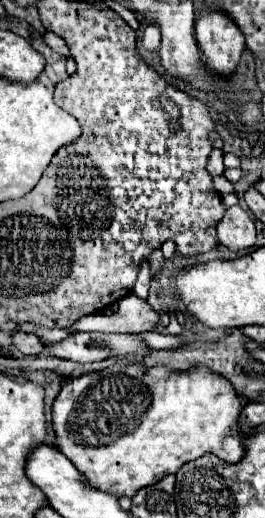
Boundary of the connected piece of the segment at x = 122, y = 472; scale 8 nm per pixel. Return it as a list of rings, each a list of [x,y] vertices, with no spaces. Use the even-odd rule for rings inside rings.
[[[145,364],[113,366],[63,384],[53,402],[55,446],[85,476],[89,486],[101,492],[113,492],[117,498],[133,498],[137,490],[155,484],[167,474],[177,474],[183,464],[201,458],[205,452],[215,454],[227,464],[239,462],[245,454],[243,436],[237,428],[241,408],[243,402],[237,392],[233,392],[229,380],[213,376],[213,372],[207,372],[203,366],[189,372],[173,372],[165,366],[147,368]]]

